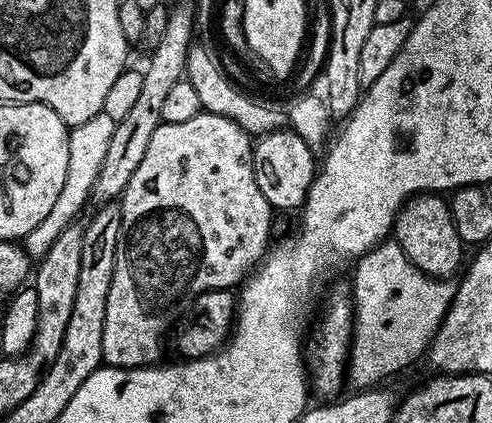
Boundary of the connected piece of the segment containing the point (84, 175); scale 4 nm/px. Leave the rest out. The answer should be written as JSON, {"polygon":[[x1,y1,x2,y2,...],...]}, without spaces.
{"polygon":[[98,112,89,122,81,122,70,129,69,138,69,174,65,174,65,186,61,186,61,194,57,194,57,202,53,202,53,210,45,214,41,226,37,226,25,238,25,251,28,257,40,258,57,242,57,236,70,224,80,219,79,211,91,200,93,182,97,182,97,174,101,170,101,162,105,162,105,153,109,150,109,138,113,138,113,130,117,121,109,118,109,114]]}

